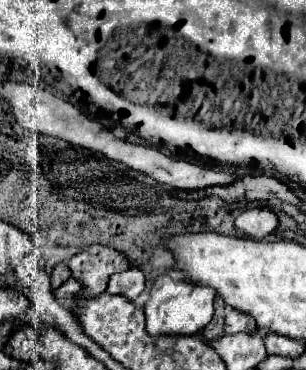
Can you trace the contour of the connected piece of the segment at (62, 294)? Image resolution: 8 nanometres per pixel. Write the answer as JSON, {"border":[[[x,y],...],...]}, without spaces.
{"border":[[[70,277],[59,288],[54,290],[54,295],[58,300],[63,302],[74,298],[81,290],[81,283]]]}

